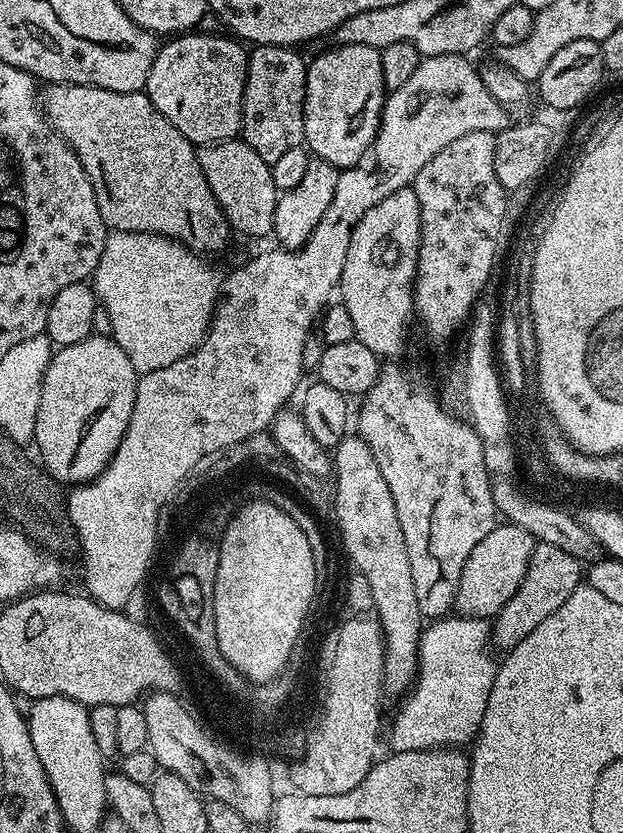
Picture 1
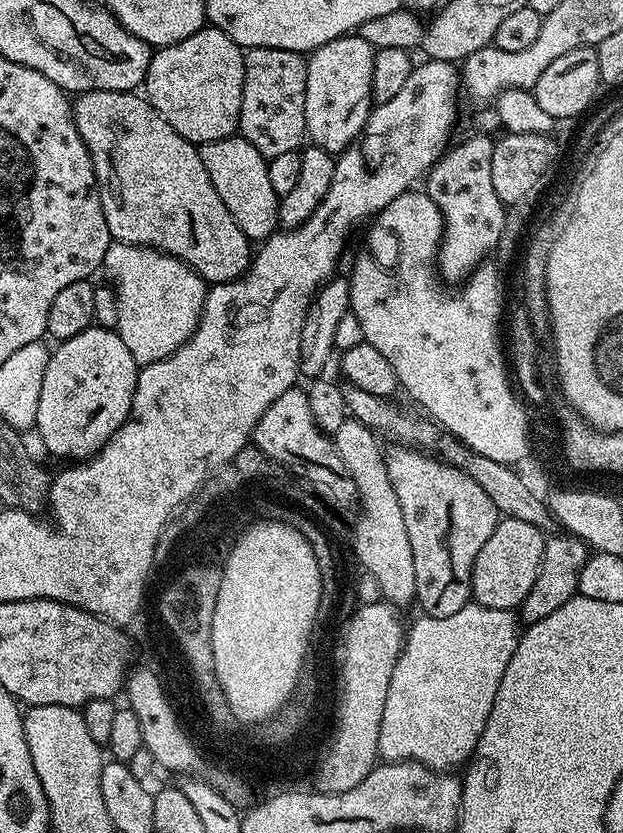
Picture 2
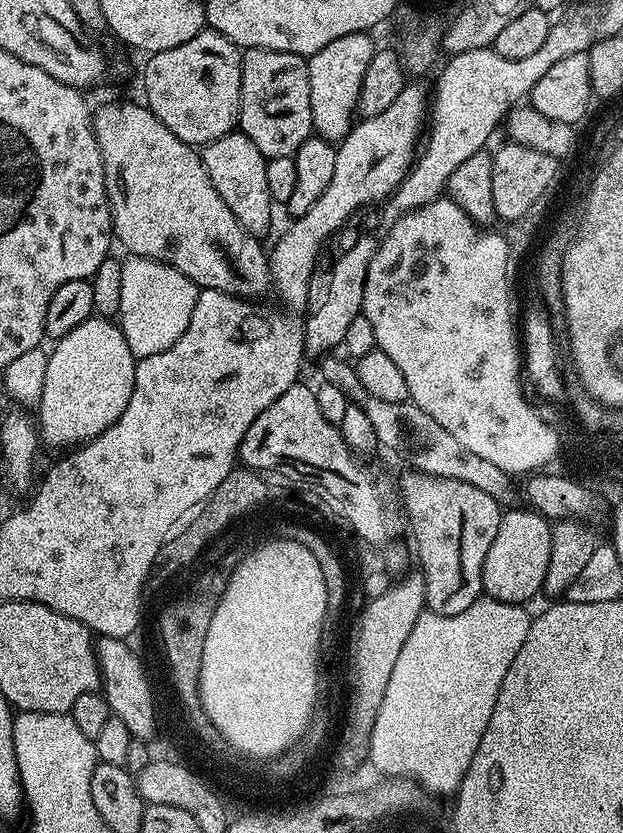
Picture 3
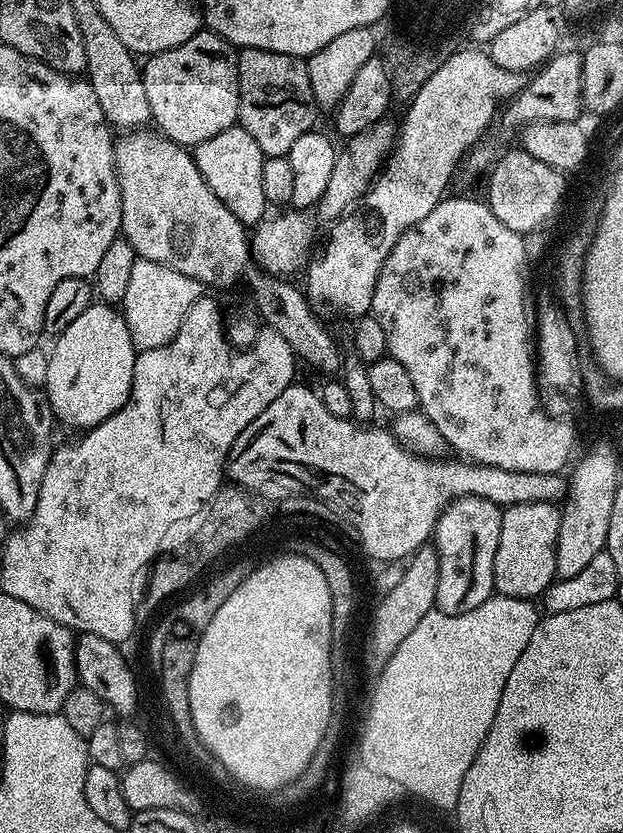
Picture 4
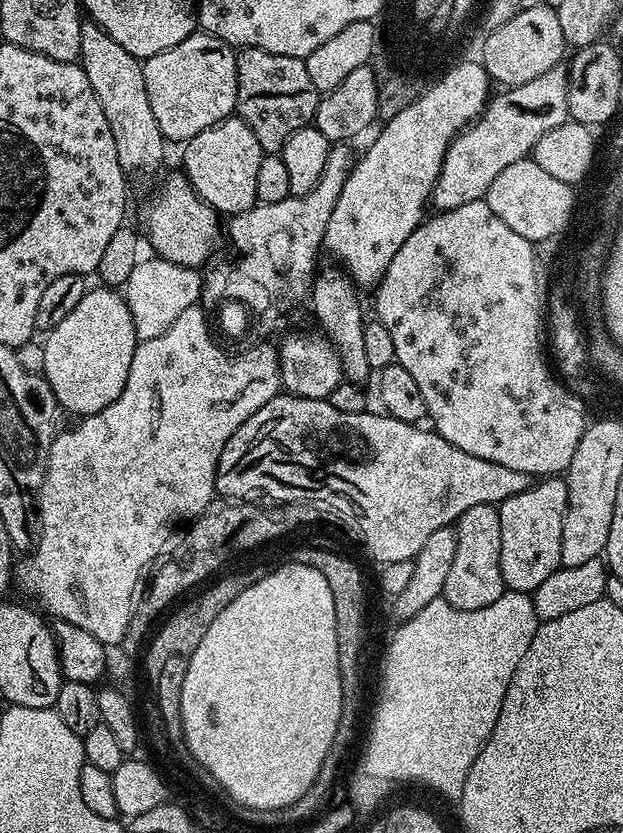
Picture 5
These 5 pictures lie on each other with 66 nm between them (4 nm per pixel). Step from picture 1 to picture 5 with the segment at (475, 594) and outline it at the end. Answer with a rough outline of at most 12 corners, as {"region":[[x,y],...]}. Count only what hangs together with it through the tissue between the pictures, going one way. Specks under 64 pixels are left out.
{"region":[[567,479],[499,504],[507,591],[531,594],[561,567]]}

